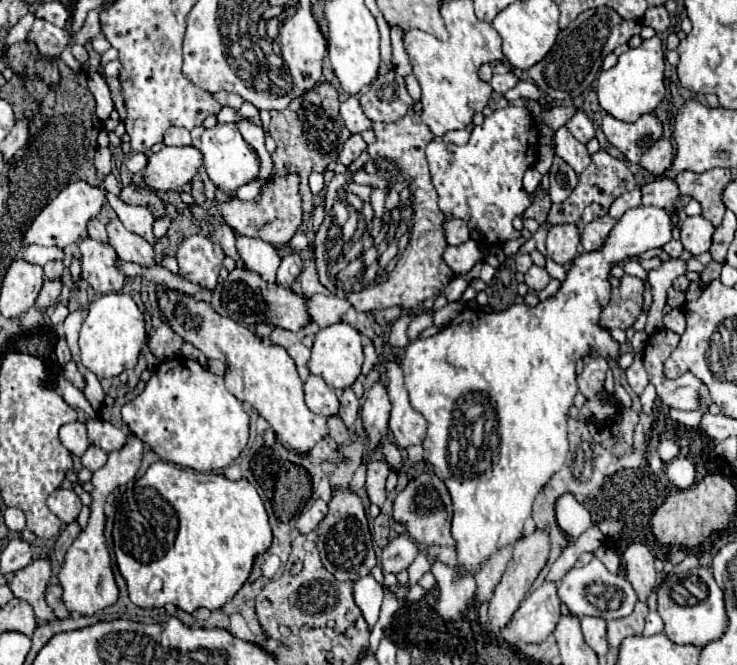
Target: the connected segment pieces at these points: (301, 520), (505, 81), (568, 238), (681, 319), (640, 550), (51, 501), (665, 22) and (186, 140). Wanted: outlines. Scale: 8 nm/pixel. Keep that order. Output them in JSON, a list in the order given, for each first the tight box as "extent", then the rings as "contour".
[{"extent":[297,499,327,534],"contour":[[[321,499],[314,501],[310,508],[307,508],[305,511],[303,510],[299,514],[297,520],[297,528],[299,528],[299,532],[307,534],[307,532],[311,532],[313,528],[317,528],[317,524],[325,518],[326,514],[327,503]]]},{"extent":[491,72,519,94],"contour":[[[507,72],[507,74],[501,74],[501,76],[493,76],[493,80],[491,80],[491,86],[493,86],[493,90],[495,92],[501,92],[501,94],[505,94],[507,90],[511,90],[515,84],[519,82],[519,78],[517,78],[517,74],[515,72]]]},{"extent":[547,224,579,264],"contour":[[[555,224],[547,232],[547,256],[557,264],[567,264],[577,256],[579,230],[575,224]]]},{"extent":[663,308,685,334],"contour":[[[675,308],[669,314],[665,314],[663,324],[665,324],[667,330],[673,330],[673,332],[681,334],[685,330],[685,316],[683,316],[683,312],[679,308]]]},{"extent":[623,544,655,602],"contour":[[[633,544],[623,554],[627,580],[633,584],[637,598],[641,602],[647,602],[651,590],[655,588],[655,568],[653,568],[653,554],[643,544]]]},{"extent":[47,488,81,524],"contour":[[[57,488],[49,498],[47,498],[47,506],[49,510],[65,524],[77,520],[79,510],[81,510],[81,500],[73,490],[65,490],[65,488]]]},{"extent":[643,6,669,32],"contour":[[[653,6],[645,12],[643,24],[651,26],[655,32],[665,32],[669,28],[669,12],[665,10],[665,6]]]},{"extent":[163,128,191,146],"contour":[[[169,128],[163,140],[167,146],[189,146],[191,144],[191,134],[187,128]]]}]

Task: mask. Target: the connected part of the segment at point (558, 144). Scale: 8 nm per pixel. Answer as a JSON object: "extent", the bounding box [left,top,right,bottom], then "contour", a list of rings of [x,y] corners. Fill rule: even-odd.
{"extent":[555,126,591,176],"contour":[[[561,126],[555,134],[555,152],[557,152],[557,156],[561,156],[575,170],[577,176],[587,168],[587,164],[591,160],[589,152],[587,152],[587,146],[581,144],[579,140],[575,140],[567,132],[565,126]]]}

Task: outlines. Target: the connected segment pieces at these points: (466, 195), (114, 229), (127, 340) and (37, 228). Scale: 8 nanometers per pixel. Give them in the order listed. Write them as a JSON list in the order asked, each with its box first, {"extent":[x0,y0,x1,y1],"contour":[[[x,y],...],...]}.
[{"extent":[427,106,539,246],"contour":[[[507,106],[495,110],[481,126],[471,130],[465,146],[433,140],[427,146],[427,162],[439,196],[439,208],[447,216],[467,220],[469,228],[477,228],[489,246],[521,238],[513,228],[513,218],[531,206],[531,198],[523,190],[523,174],[537,160],[539,132],[533,116],[523,106]]]},{"extent":[107,220,157,268],"contour":[[[111,220],[107,224],[107,232],[109,232],[109,244],[115,248],[121,260],[135,262],[143,268],[151,268],[157,264],[153,246],[145,238],[129,232],[119,220]]]},{"extent":[79,294,145,378],"contour":[[[103,294],[95,302],[91,302],[87,318],[79,332],[81,362],[99,378],[119,376],[123,370],[133,368],[137,364],[137,356],[145,340],[145,320],[133,298],[129,294]]]},{"extent":[23,180,107,248],"contour":[[[83,180],[69,184],[51,204],[47,204],[39,216],[33,220],[33,224],[29,226],[29,230],[25,232],[25,240],[23,246],[29,244],[39,244],[39,246],[57,246],[57,248],[65,248],[73,242],[77,242],[83,232],[87,230],[87,222],[91,218],[95,218],[105,202],[105,194],[107,190],[101,186],[91,186]]]}]

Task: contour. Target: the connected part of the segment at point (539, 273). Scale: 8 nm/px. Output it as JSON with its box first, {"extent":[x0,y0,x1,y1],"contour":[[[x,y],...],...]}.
{"extent":[525,264,551,290],"contour":[[[533,264],[533,266],[525,272],[525,284],[527,284],[529,288],[533,288],[533,290],[545,288],[549,280],[551,280],[551,276],[549,276],[547,270],[541,268],[541,266],[535,266],[535,264]]]}

